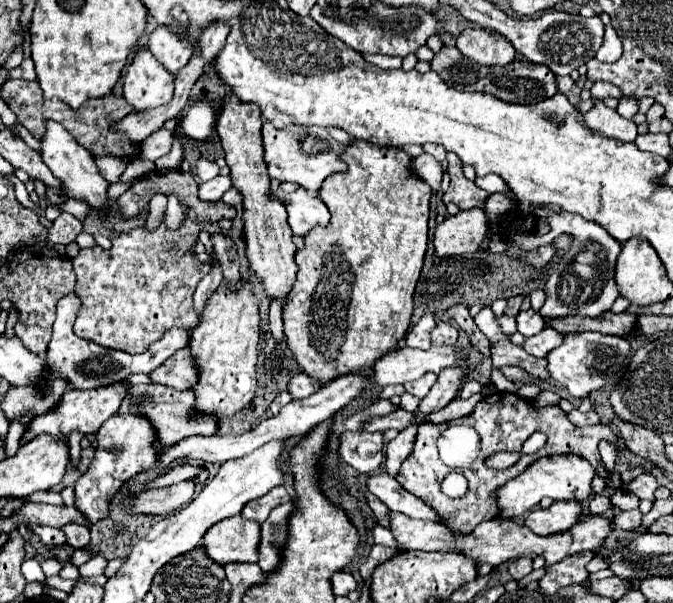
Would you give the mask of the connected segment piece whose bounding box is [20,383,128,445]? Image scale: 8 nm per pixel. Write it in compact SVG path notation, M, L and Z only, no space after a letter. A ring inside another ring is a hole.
M116 383L116 385L108 385L108 387L100 387L100 389L88 389L88 391L76 391L76 389L66 389L66 393L62 395L62 399L56 403L54 409L50 409L48 413L44 415L36 415L32 419L32 423L28 425L28 429L24 431L24 435L20 437L20 445L26 445L30 443L34 437L38 435L44 435L44 433L50 433L50 435L62 435L62 437L70 437L74 431L82 433L82 435L92 435L100 429L100 425L110 419L122 399L126 397L126 387L122 383Z

